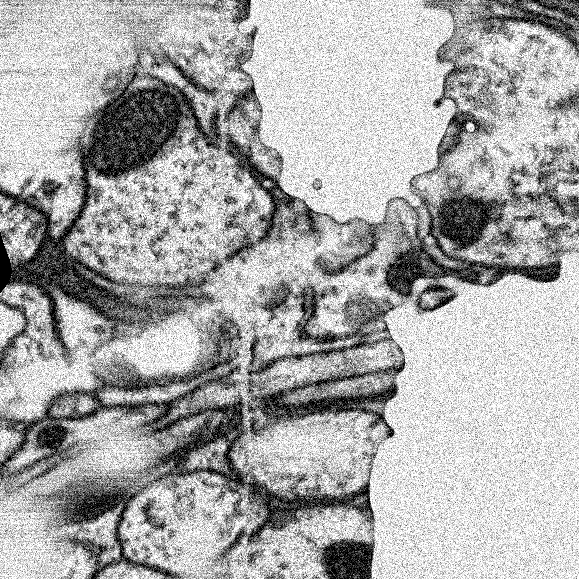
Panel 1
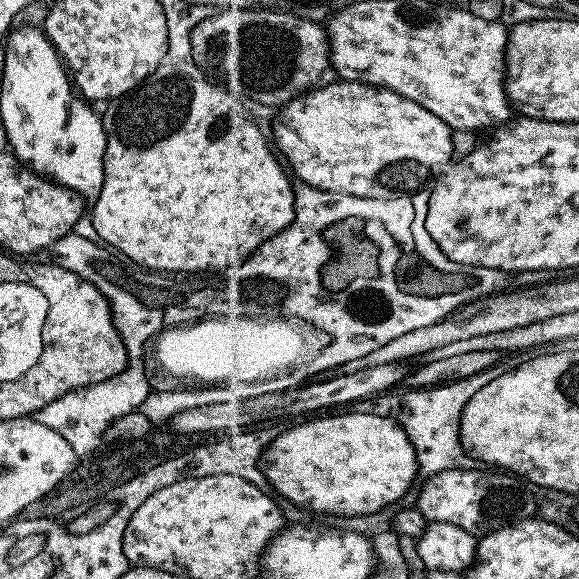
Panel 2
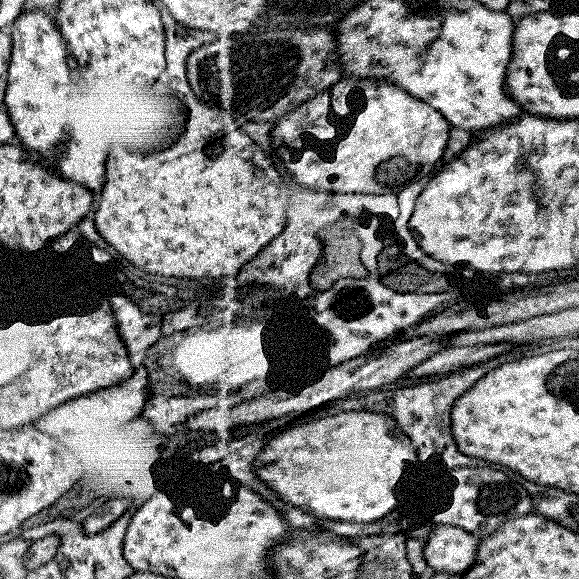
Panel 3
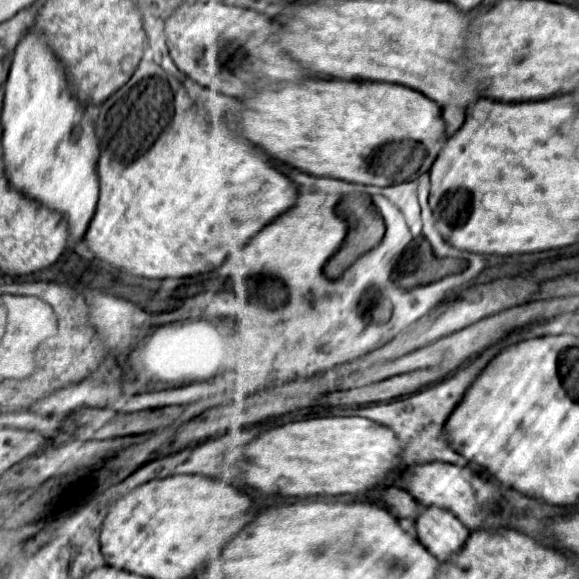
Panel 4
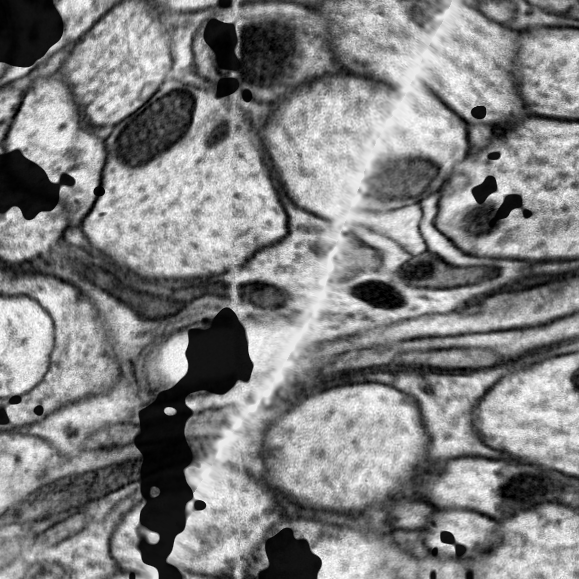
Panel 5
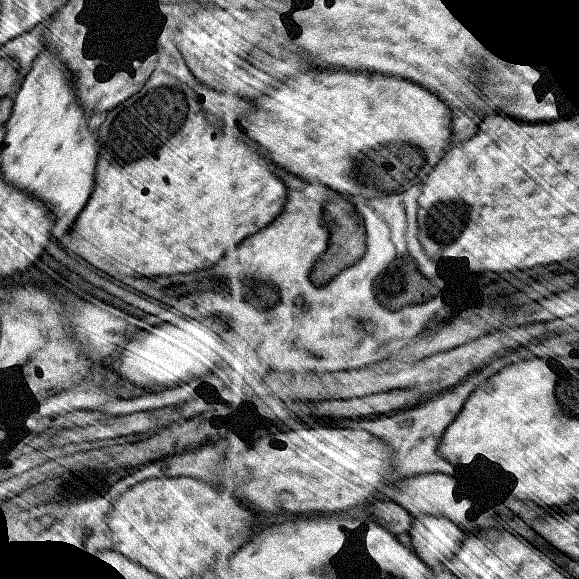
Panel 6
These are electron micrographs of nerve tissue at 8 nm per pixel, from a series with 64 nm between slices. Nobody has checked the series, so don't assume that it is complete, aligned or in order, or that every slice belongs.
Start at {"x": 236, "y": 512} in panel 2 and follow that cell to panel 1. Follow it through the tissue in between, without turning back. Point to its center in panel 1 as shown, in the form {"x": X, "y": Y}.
{"x": 180, "y": 525}

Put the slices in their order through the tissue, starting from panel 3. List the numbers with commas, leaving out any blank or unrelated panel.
3, 2, 5, 4, 6, 1

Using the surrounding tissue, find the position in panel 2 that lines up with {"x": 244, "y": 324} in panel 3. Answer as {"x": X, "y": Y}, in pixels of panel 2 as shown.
{"x": 251, "y": 318}

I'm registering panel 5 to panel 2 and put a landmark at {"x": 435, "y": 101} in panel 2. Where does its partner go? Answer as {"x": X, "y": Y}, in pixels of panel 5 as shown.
{"x": 451, "y": 96}

